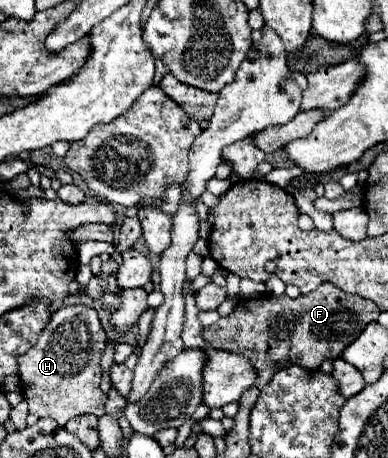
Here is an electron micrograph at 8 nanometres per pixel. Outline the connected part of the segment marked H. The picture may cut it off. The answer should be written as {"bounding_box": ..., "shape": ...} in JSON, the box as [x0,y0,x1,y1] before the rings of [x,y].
{"bounding_box":[17,304,107,424],"shape":[[[83,304],[59,308],[41,332],[37,344],[17,360],[21,392],[29,402],[29,412],[39,418],[51,418],[57,424],[67,424],[81,414],[103,416],[107,394],[99,388],[99,360],[105,342],[107,334],[99,322],[97,310]]]}

